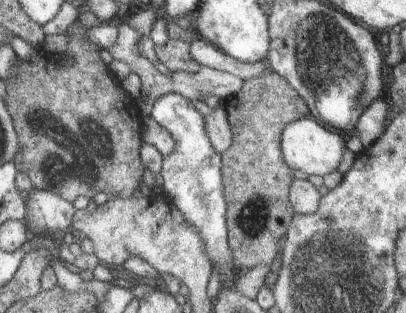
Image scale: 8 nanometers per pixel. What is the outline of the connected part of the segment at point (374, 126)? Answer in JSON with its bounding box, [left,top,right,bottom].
[353,98,389,148]

